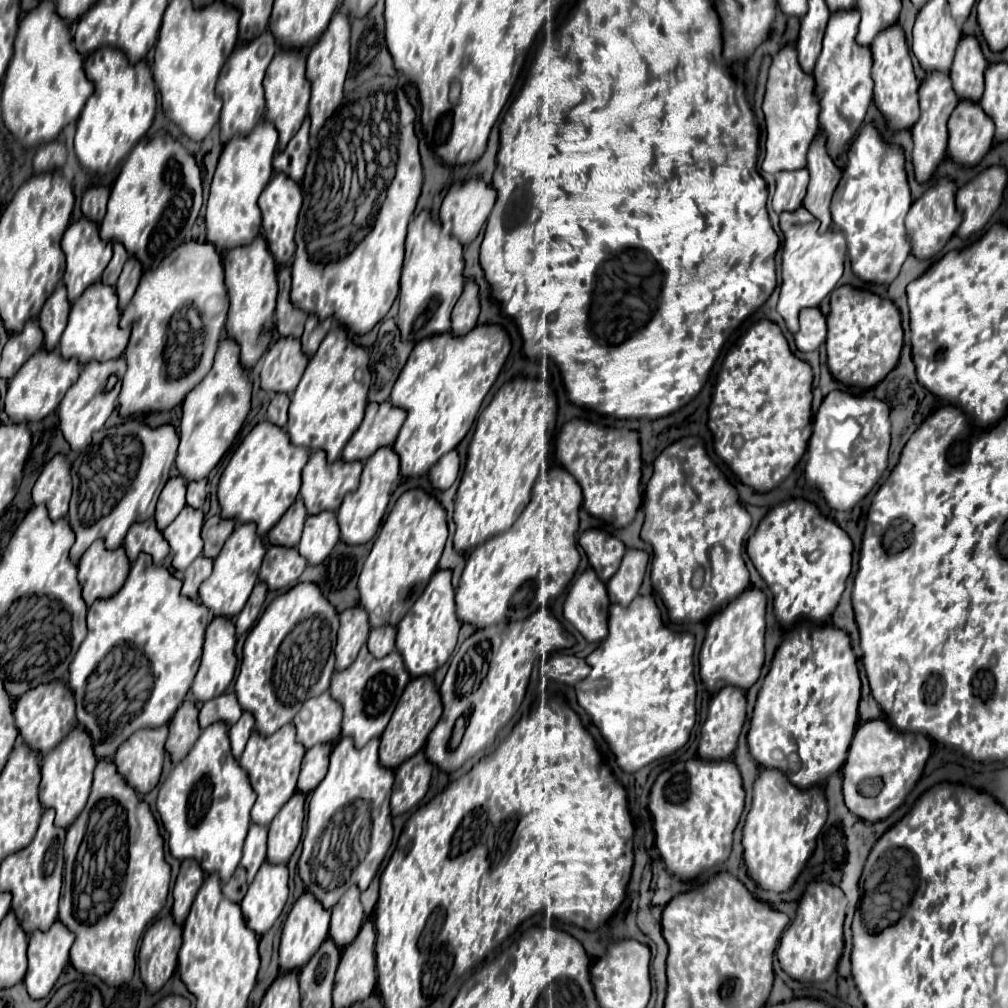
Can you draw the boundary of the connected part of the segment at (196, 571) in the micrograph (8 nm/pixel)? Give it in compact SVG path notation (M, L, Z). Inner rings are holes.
M197 557L185 571L183 577L183 595L189 599L197 599L197 589L199 585L211 575L213 571L213 561L205 559L205 557Z

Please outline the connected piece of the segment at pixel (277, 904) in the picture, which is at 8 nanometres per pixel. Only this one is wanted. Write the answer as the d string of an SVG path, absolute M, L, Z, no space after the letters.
M263 863L255 881L249 885L245 899L241 901L241 909L247 921L257 935L269 931L275 919L281 915L287 897L289 897L289 871L285 865Z

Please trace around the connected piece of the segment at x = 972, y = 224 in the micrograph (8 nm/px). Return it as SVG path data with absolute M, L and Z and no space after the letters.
M991 167L975 177L971 183L957 191L957 209L961 211L961 225L957 229L957 237L969 239L979 233L993 213L999 209L1003 201L1007 173L1003 167Z

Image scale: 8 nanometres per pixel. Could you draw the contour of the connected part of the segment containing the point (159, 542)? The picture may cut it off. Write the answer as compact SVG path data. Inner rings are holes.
M153 519L135 523L127 537L125 537L125 551L131 563L137 561L139 553L149 553L153 557L155 565L161 565L163 559L169 555L169 543L165 543L161 531L157 531L157 525Z

